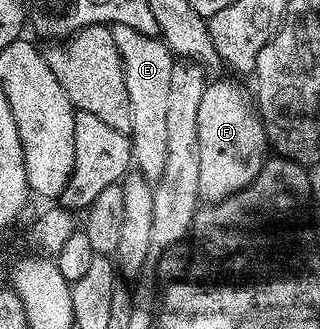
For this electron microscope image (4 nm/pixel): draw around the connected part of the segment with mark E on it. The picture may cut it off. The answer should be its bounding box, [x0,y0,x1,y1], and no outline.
[110,23,176,181]

